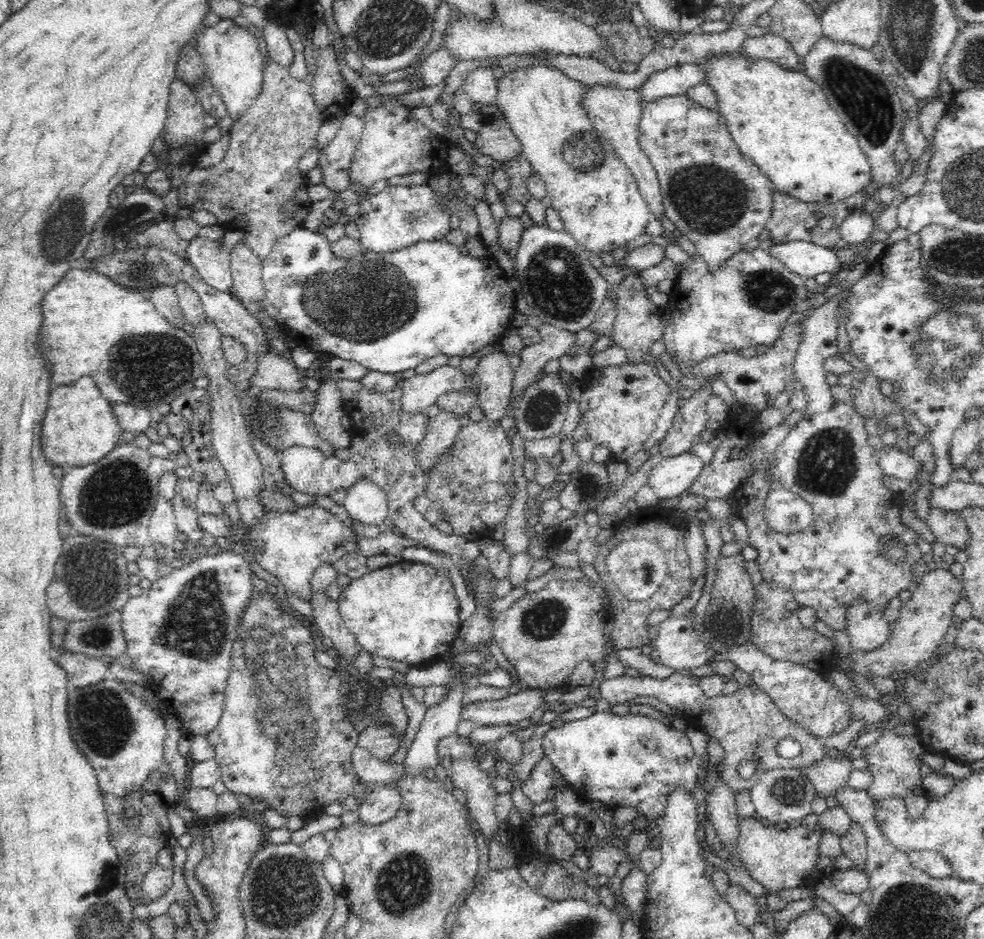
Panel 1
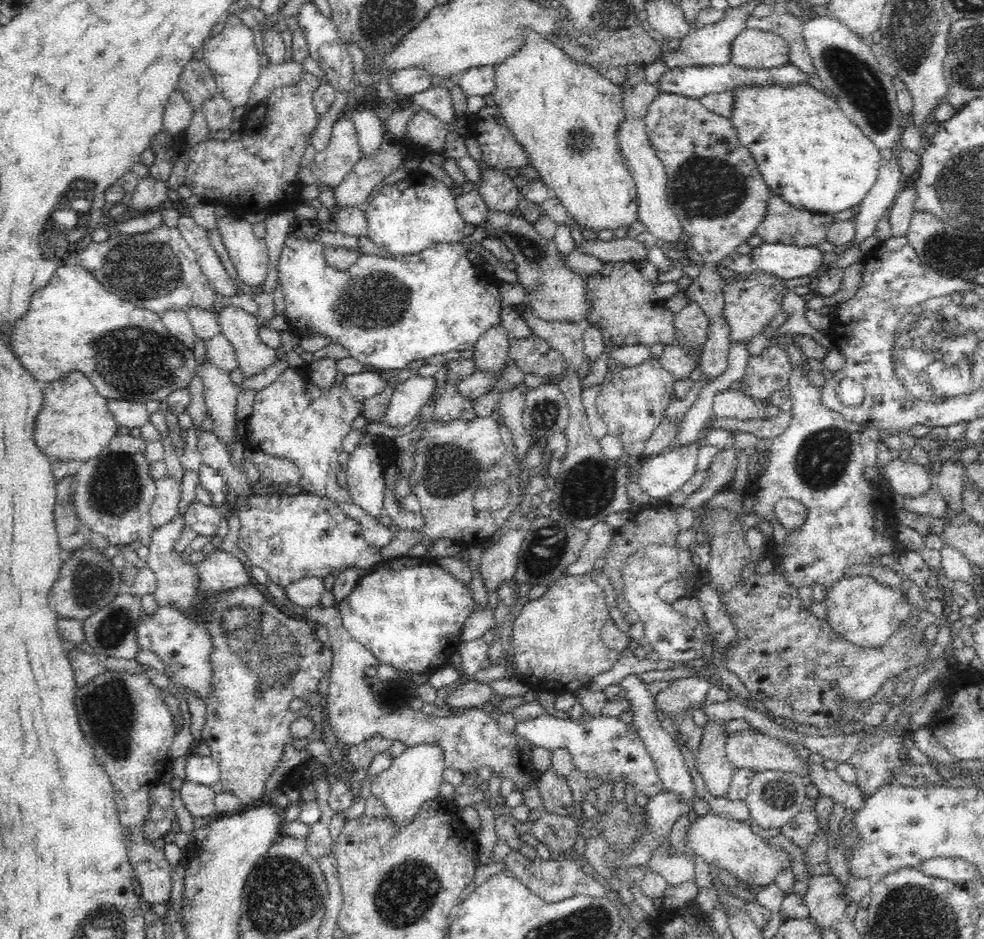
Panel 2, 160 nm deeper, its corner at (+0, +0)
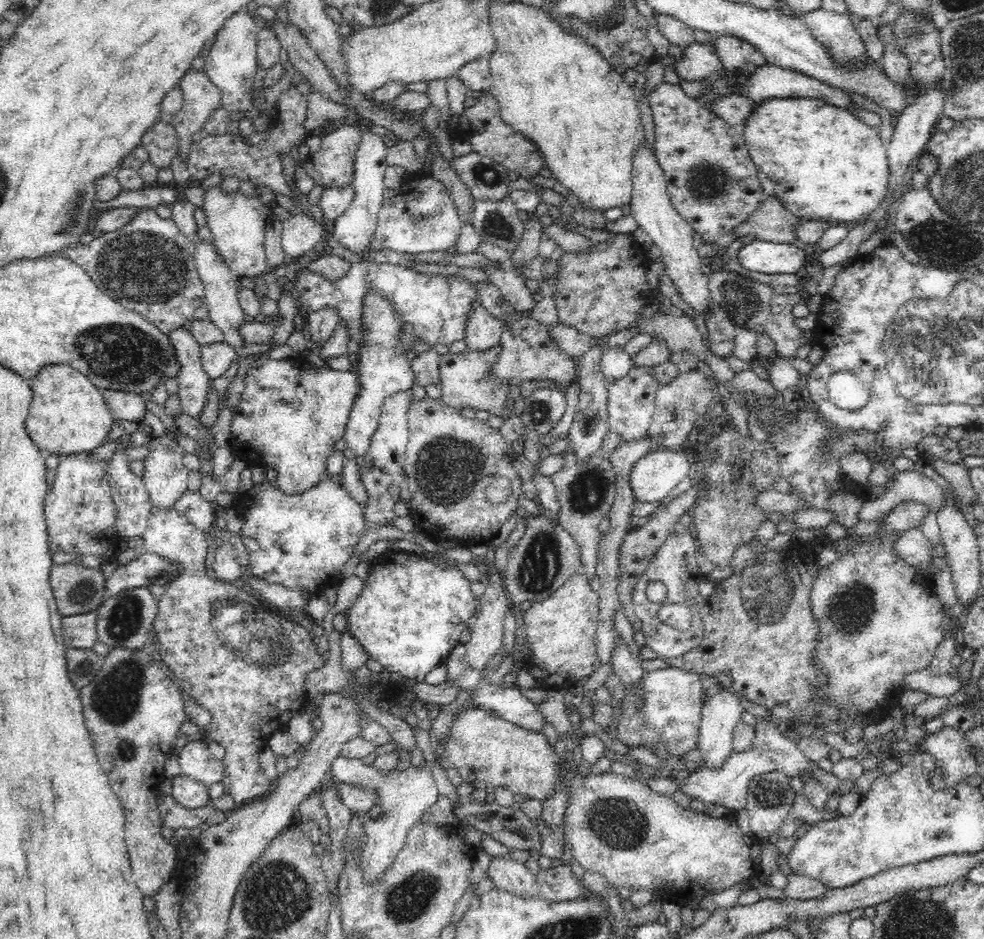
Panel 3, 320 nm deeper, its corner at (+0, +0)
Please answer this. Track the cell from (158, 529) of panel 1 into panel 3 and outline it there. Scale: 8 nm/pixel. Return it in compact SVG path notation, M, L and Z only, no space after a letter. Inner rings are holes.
M170 434L149 438L148 448L149 454L143 460L143 479L145 480L146 490L149 492L151 503L161 510L172 508L180 496L188 490L191 470L182 461L186 451L180 447L176 438Z

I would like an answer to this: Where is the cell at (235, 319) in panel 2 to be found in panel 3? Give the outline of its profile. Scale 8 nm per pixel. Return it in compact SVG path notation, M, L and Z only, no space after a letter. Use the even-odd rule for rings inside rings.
M200 241L198 244L194 244L194 249L196 249L195 264L197 265L197 272L204 286L204 306L208 309L208 321L214 323L223 332L224 340L230 344L230 346L238 348L248 343L245 342L245 339L242 338L239 333L240 326L249 319L244 311L242 311L239 300L238 278L231 273L230 268L227 266L214 244Z

